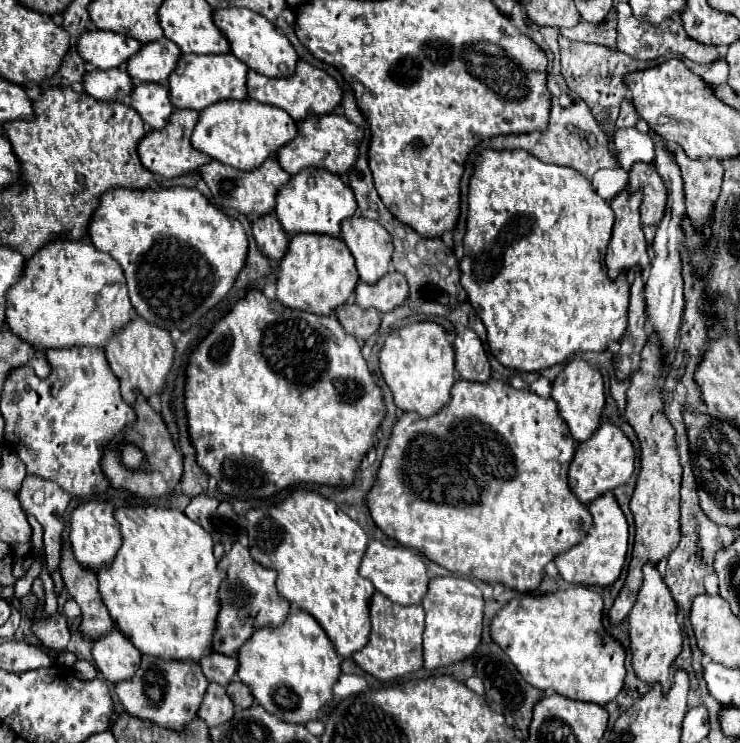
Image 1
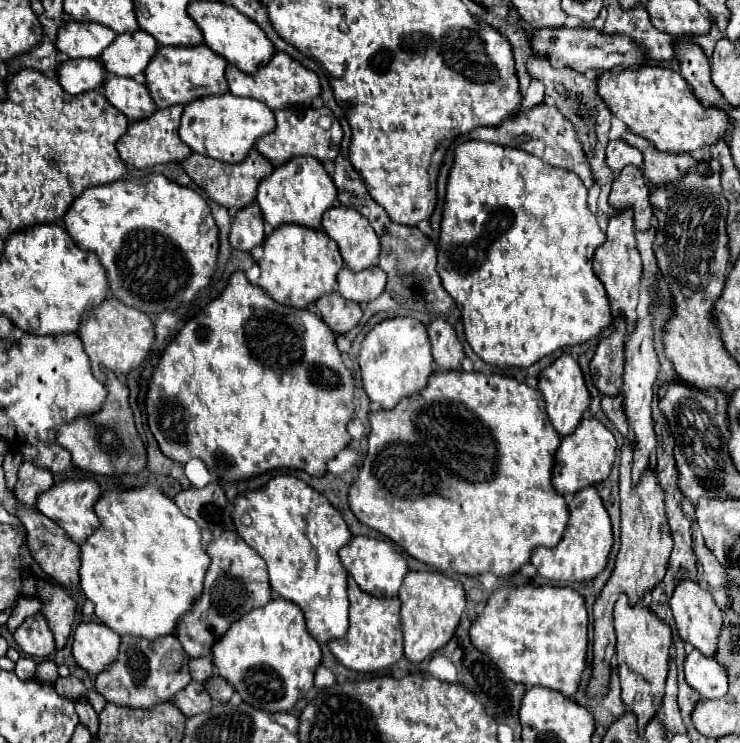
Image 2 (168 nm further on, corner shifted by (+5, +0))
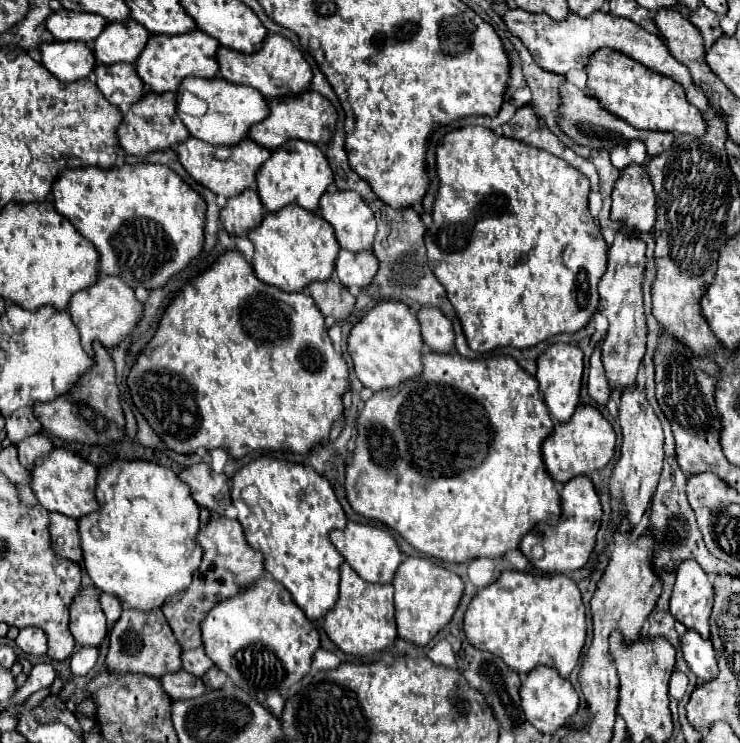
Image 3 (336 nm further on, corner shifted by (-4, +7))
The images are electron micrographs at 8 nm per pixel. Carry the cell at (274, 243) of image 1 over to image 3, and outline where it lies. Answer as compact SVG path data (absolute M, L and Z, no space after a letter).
M255 189L243 191L239 197L231 197L221 211L223 227L229 235L243 237L255 231L263 221L263 203Z

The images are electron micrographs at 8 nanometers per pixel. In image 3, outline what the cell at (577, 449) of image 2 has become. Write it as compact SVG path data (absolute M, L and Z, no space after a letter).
M579 405L571 421L557 425L553 433L543 441L543 461L547 471L557 483L567 483L577 475L589 475L603 469L615 455L615 429L593 405Z

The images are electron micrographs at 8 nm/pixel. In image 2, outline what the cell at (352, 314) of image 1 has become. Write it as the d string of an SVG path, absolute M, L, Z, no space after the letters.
M338 292L322 296L314 306L316 306L320 318L326 322L326 326L334 334L348 332L362 318L360 306L356 302L350 302L350 300L342 298Z

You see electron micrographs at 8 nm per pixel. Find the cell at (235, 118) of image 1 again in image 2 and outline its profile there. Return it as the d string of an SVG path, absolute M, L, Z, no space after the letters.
M226 92L222 96L198 98L194 102L188 102L180 118L178 134L180 140L190 146L190 150L226 164L238 164L254 148L254 142L260 136L270 134L274 126L274 114L262 102L254 102L250 98L240 98Z

